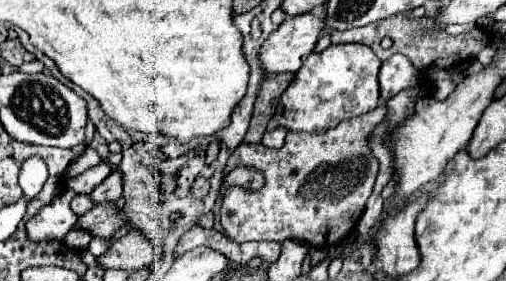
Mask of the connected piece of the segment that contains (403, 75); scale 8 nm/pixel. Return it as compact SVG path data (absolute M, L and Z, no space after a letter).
M393 54L389 60L381 64L379 70L379 86L381 98L389 100L401 90L415 88L419 84L419 70L413 68L411 60L403 54Z

